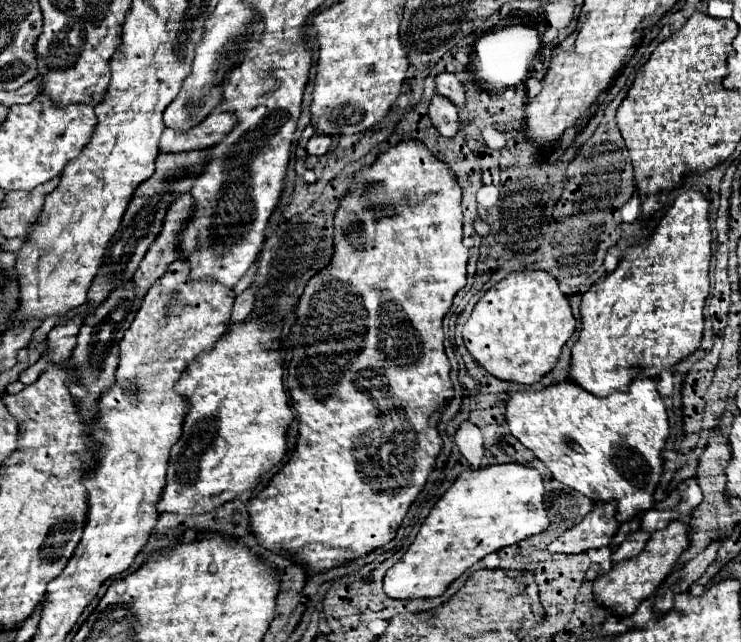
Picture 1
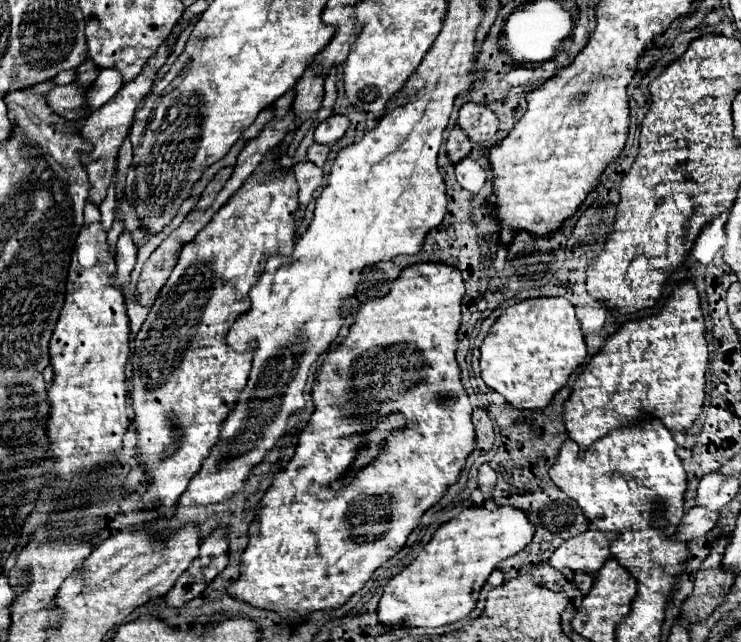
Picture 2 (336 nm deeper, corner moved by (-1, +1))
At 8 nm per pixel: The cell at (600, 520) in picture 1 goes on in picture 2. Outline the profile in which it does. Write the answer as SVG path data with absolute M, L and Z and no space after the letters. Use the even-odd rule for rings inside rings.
M587 530L571 540L565 540L549 558L555 570L569 568L573 572L595 574L611 558L609 540L599 530Z

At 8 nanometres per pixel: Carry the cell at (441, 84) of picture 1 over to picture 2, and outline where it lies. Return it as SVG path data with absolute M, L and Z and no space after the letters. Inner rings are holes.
M467 102L459 110L459 128L471 142L481 144L497 134L499 120L487 106Z

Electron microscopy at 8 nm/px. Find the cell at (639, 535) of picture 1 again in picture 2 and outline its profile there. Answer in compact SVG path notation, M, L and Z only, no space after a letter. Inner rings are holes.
M695 506L683 518L683 524L681 524L679 532L677 532L677 538L681 538L681 540L693 540L693 538L705 536L709 530L715 528L717 520L719 520L719 512Z

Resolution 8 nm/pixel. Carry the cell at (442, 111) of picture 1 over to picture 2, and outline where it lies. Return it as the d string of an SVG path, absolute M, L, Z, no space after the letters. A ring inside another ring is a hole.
M455 126L447 138L447 144L445 144L445 150L447 150L447 156L453 164L461 162L463 158L467 158L473 150L473 144L467 140L467 136Z

